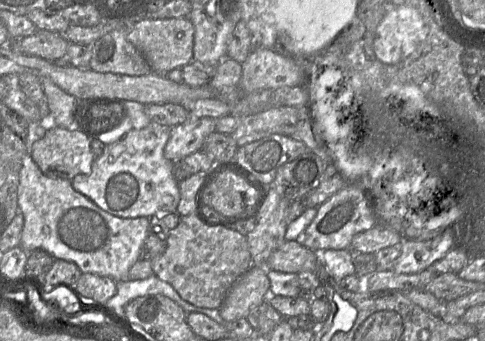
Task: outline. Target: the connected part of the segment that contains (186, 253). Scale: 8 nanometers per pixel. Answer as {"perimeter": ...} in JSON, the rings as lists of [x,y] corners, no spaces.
{"perimeter":[[[199,216],[180,217],[178,225],[166,238],[165,251],[151,260],[153,273],[169,283],[185,301],[200,308],[219,309],[233,284],[252,267],[252,257],[245,235],[229,227],[211,227]]]}

